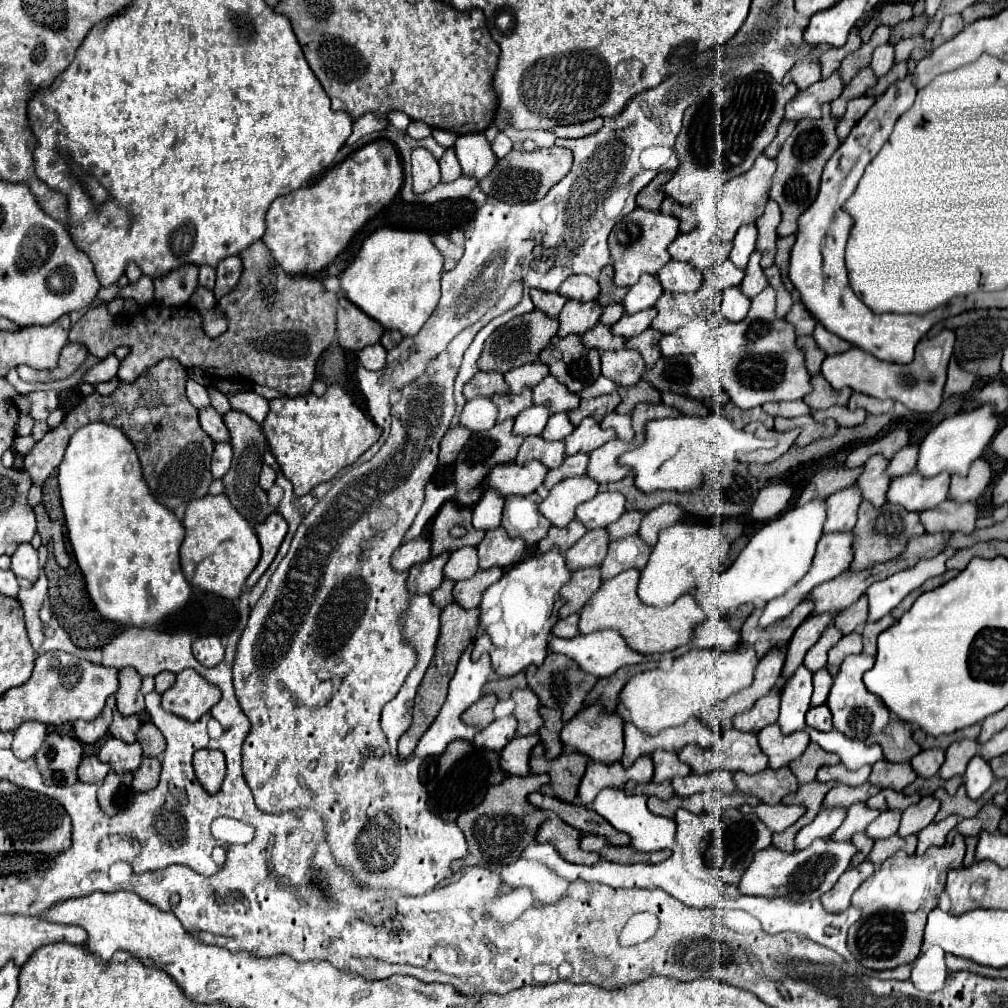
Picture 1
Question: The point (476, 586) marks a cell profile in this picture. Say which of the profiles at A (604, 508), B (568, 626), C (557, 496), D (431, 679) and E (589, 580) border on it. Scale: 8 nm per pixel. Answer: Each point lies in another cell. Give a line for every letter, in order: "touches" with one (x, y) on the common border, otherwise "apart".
A: apart
B: apart
C: apart
D: touches (464, 607)
E: apart

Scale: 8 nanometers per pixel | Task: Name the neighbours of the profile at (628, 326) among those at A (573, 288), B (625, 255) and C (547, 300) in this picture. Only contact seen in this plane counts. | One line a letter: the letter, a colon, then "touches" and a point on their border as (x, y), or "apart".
A: apart
B: apart
C: apart

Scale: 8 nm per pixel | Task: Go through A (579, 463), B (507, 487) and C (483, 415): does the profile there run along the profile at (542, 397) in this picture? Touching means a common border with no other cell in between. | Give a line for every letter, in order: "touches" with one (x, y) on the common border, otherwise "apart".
A: apart
B: apart
C: apart

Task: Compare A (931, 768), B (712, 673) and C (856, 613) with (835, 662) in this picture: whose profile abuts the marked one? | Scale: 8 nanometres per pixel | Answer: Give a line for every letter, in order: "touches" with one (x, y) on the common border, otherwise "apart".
A: apart
B: apart
C: touches (852, 631)

